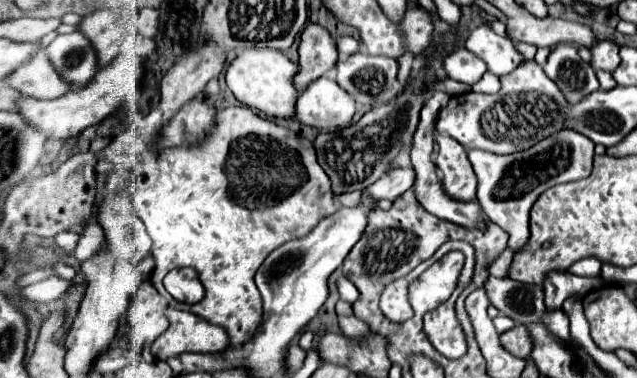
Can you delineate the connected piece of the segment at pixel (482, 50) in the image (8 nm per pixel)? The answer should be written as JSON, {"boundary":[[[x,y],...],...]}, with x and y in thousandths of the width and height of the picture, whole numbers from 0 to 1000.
{"boundary":[[[765,66],[749,71],[733,98],[730,124],[749,151],[755,151],[765,167],[768,188],[777,198],[802,193],[812,172],[818,172],[818,161],[824,161],[799,103],[774,87],[774,77]]]}

